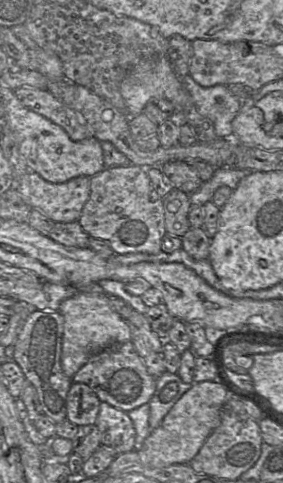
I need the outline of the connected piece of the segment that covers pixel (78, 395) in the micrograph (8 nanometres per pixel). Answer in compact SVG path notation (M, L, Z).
M73 382L67 395L67 420L77 426L96 423L101 401L84 383Z

